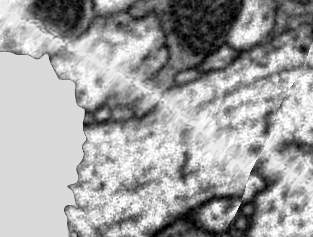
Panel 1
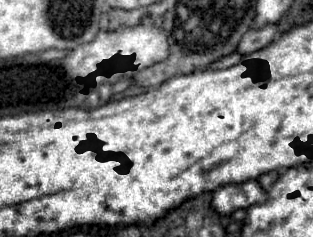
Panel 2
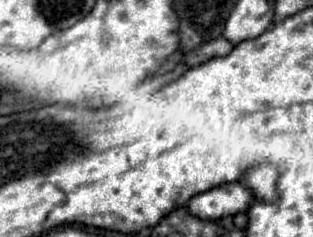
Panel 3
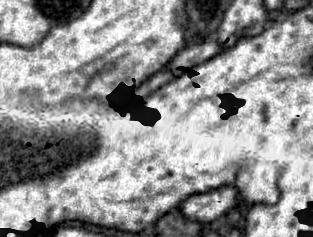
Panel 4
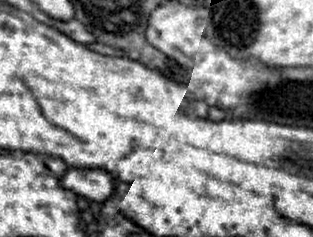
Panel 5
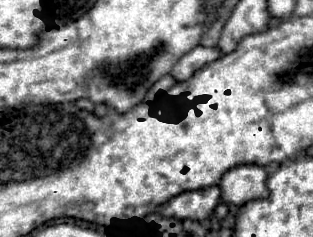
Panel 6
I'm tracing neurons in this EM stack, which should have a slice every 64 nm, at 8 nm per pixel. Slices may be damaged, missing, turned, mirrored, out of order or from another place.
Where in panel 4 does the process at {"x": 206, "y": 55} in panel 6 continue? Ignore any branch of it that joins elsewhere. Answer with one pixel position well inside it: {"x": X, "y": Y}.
{"x": 198, "y": 53}

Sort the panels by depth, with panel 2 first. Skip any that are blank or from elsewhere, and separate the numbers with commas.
2, 5, 1, 3, 4, 6

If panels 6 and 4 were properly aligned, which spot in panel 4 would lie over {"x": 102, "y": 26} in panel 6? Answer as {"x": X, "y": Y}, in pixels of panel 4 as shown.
{"x": 94, "y": 24}

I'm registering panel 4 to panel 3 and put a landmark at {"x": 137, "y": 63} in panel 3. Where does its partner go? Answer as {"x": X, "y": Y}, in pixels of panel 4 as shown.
{"x": 137, "y": 62}

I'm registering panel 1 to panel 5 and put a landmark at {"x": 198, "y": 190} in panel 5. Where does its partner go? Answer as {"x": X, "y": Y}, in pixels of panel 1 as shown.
{"x": 106, "y": 194}

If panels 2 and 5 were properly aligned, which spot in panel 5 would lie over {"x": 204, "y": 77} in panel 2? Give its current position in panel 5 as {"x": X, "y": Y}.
{"x": 115, "y": 64}

